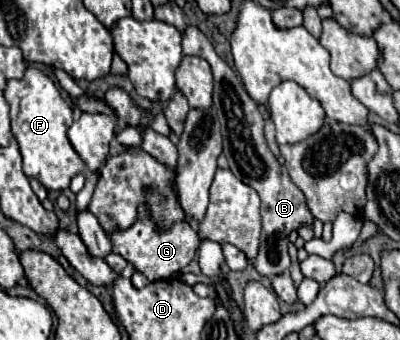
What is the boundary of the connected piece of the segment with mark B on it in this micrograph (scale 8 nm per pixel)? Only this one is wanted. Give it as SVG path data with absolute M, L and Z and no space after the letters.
M187 25L183 31L183 53L199 55L209 61L213 69L215 89L213 89L213 107L217 109L223 133L223 155L229 161L231 173L243 183L251 185L261 197L261 217L263 217L263 243L259 247L259 255L255 259L255 269L265 277L281 275L289 269L291 259L287 253L289 233L297 229L301 223L313 223L313 215L305 205L305 195L291 183L289 173L283 165L277 163L273 153L267 149L267 141L263 137L263 117L257 109L257 103L247 95L243 81L235 75L235 71L215 53L213 45L205 37L203 31L195 25Z

